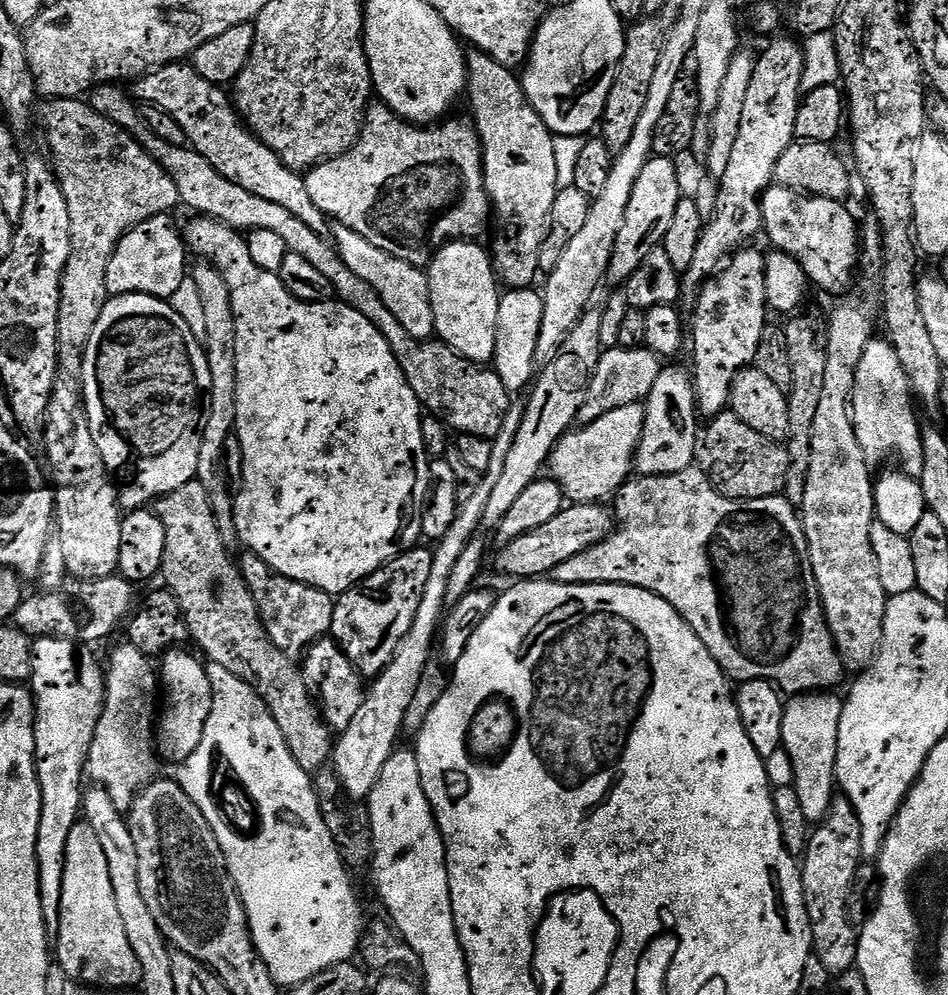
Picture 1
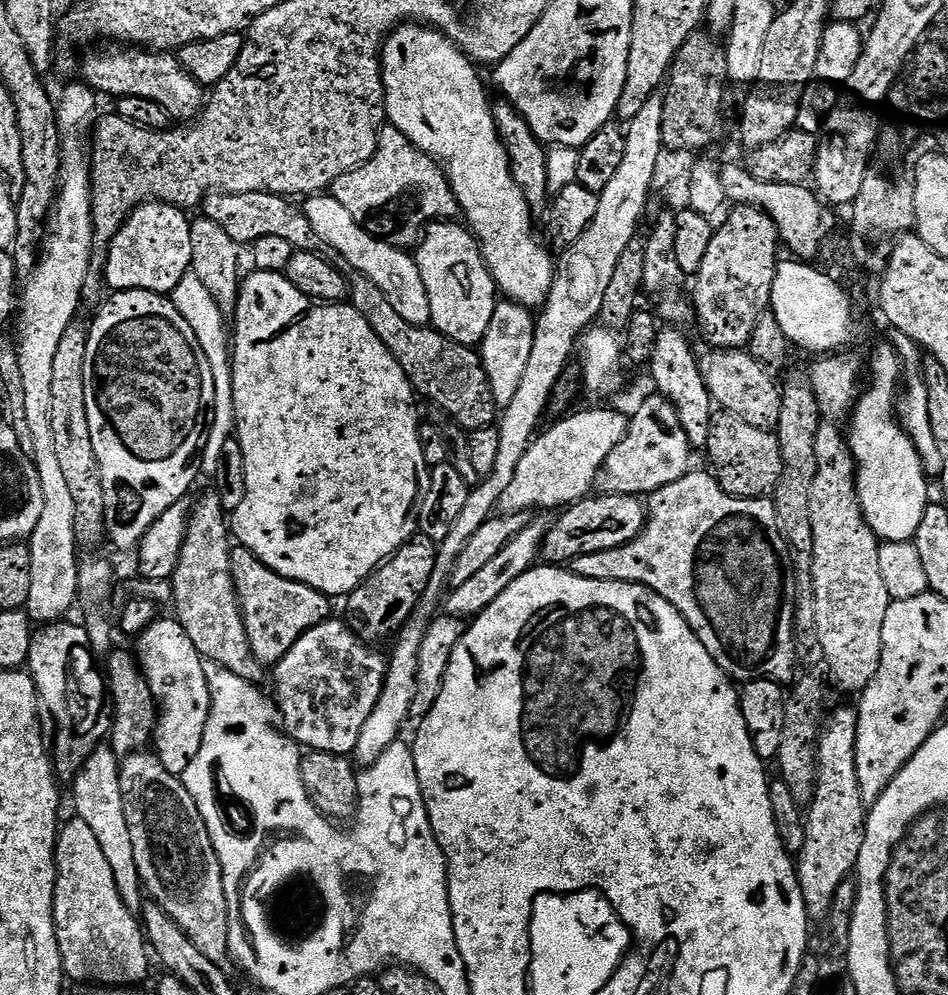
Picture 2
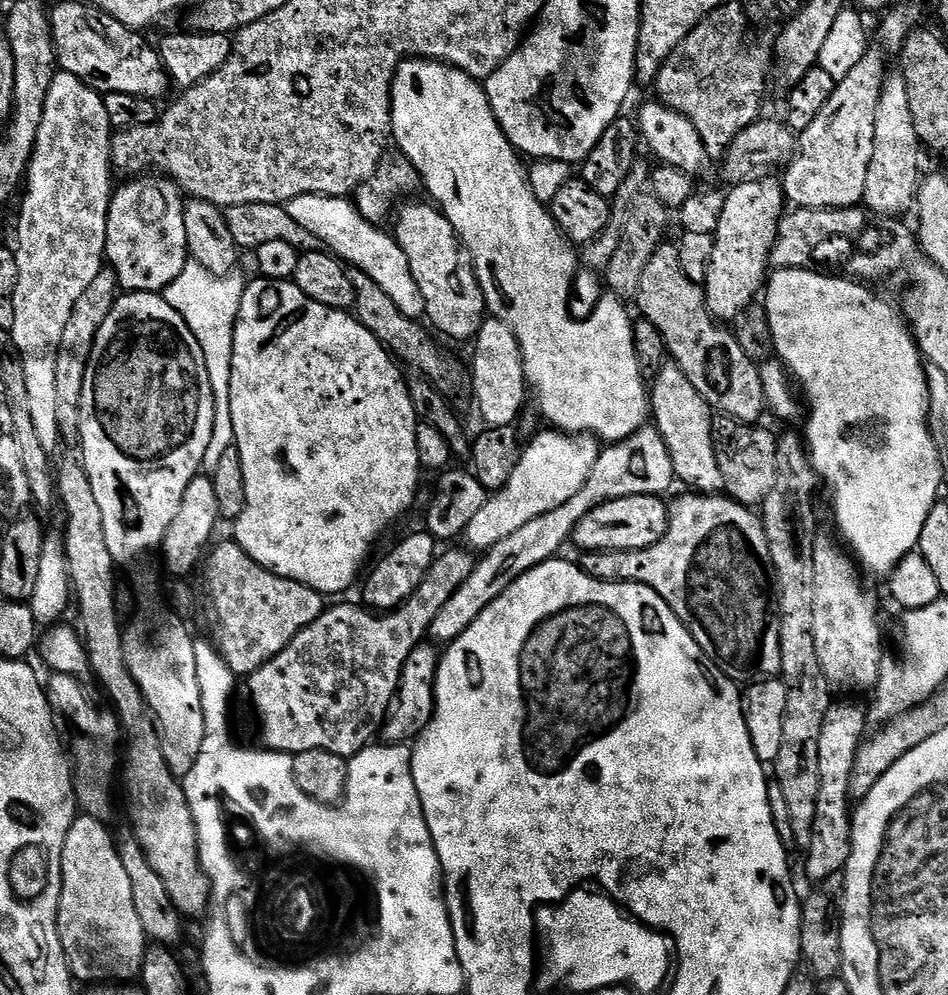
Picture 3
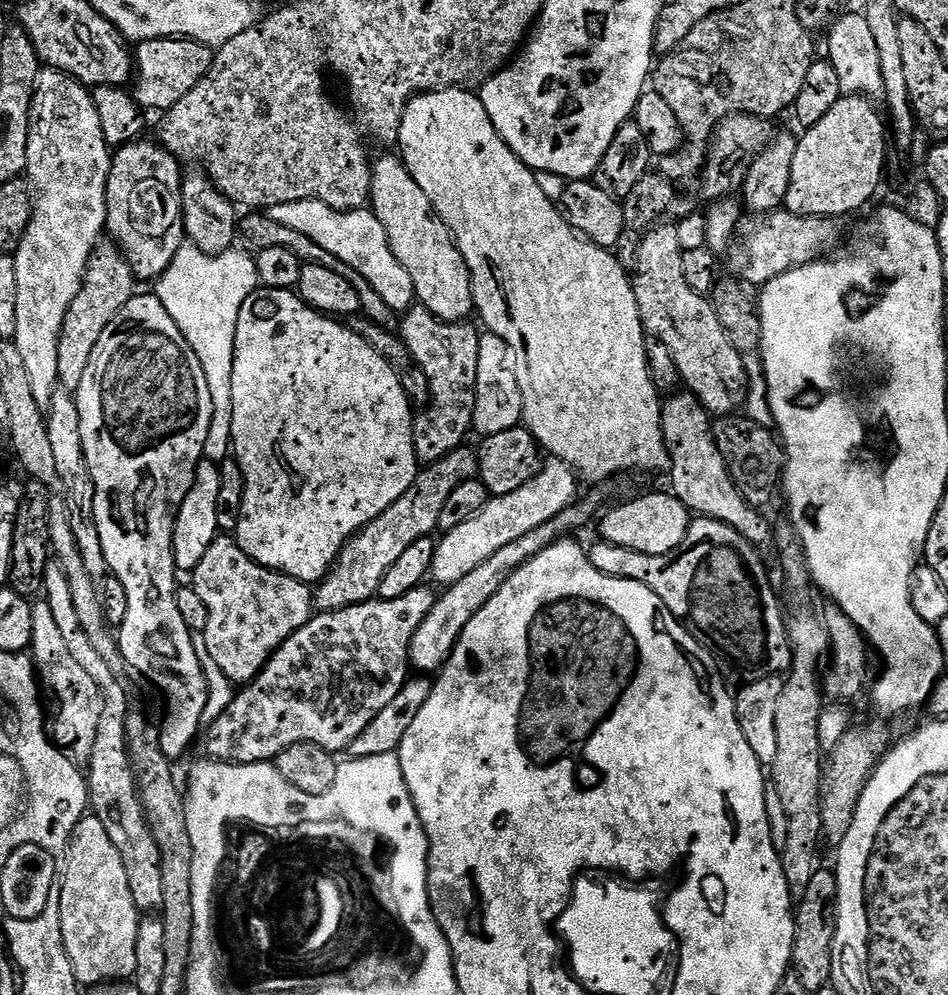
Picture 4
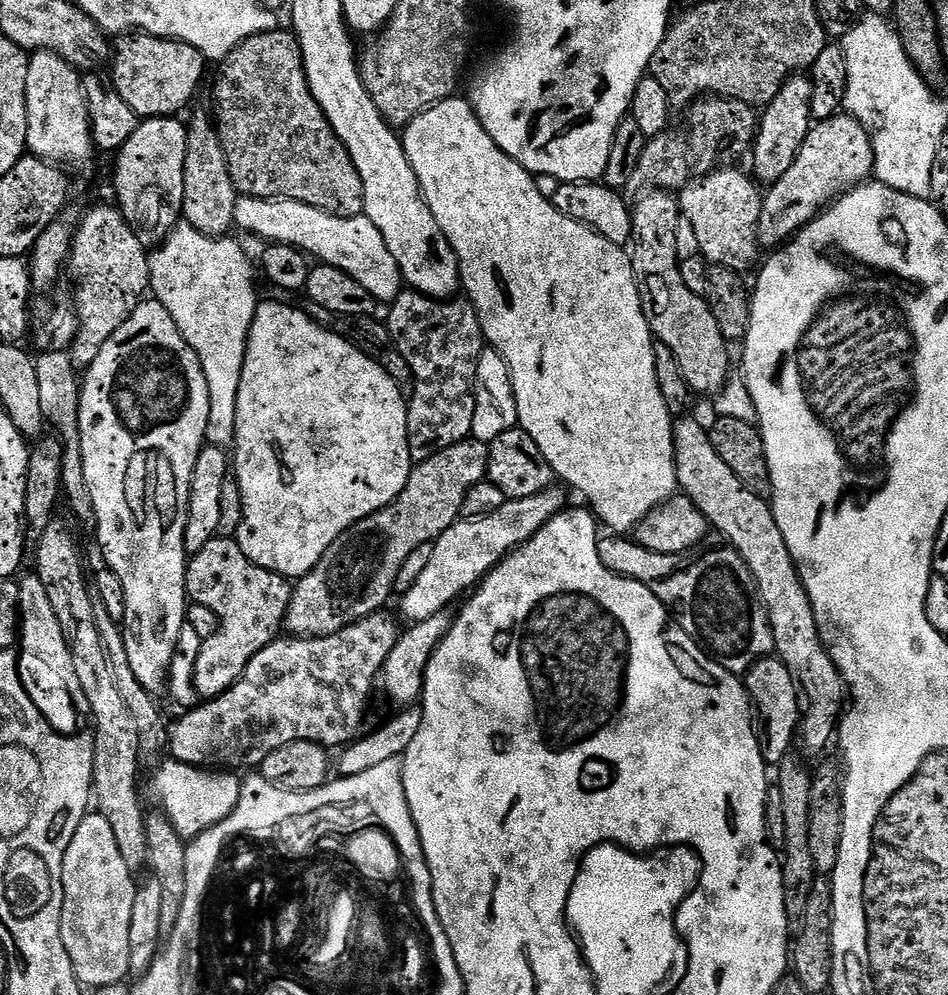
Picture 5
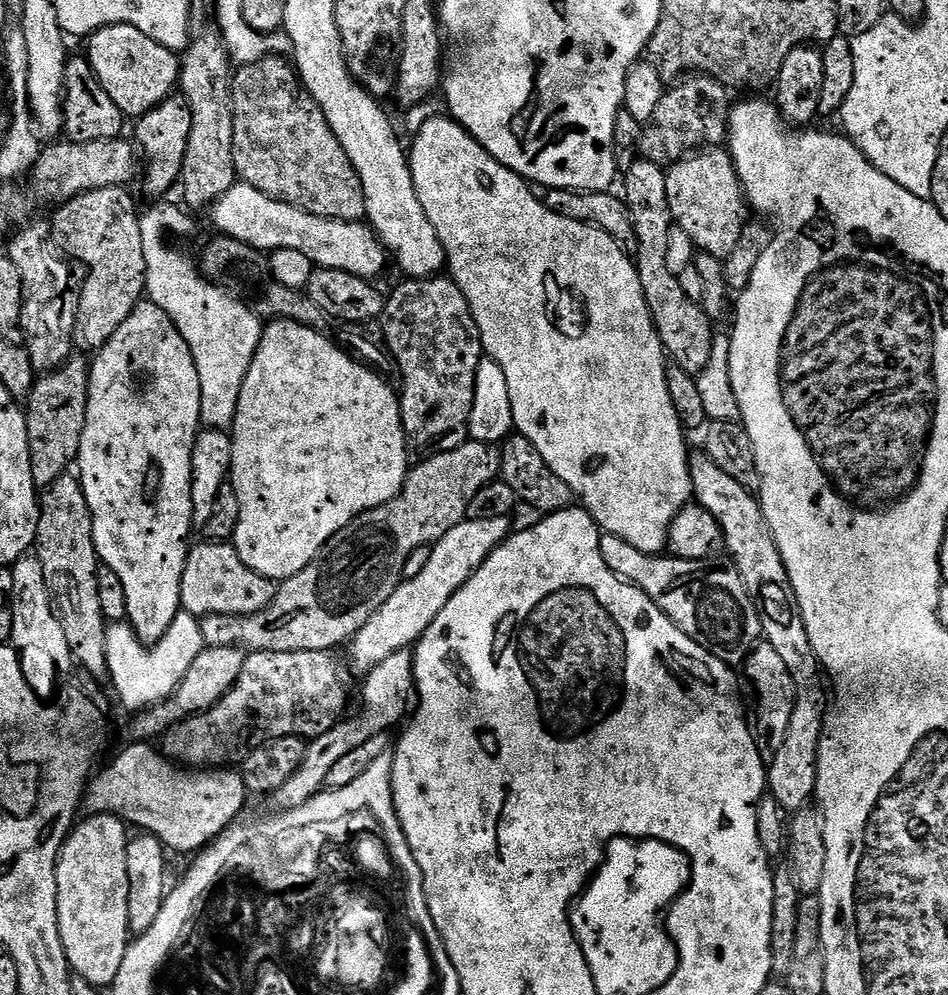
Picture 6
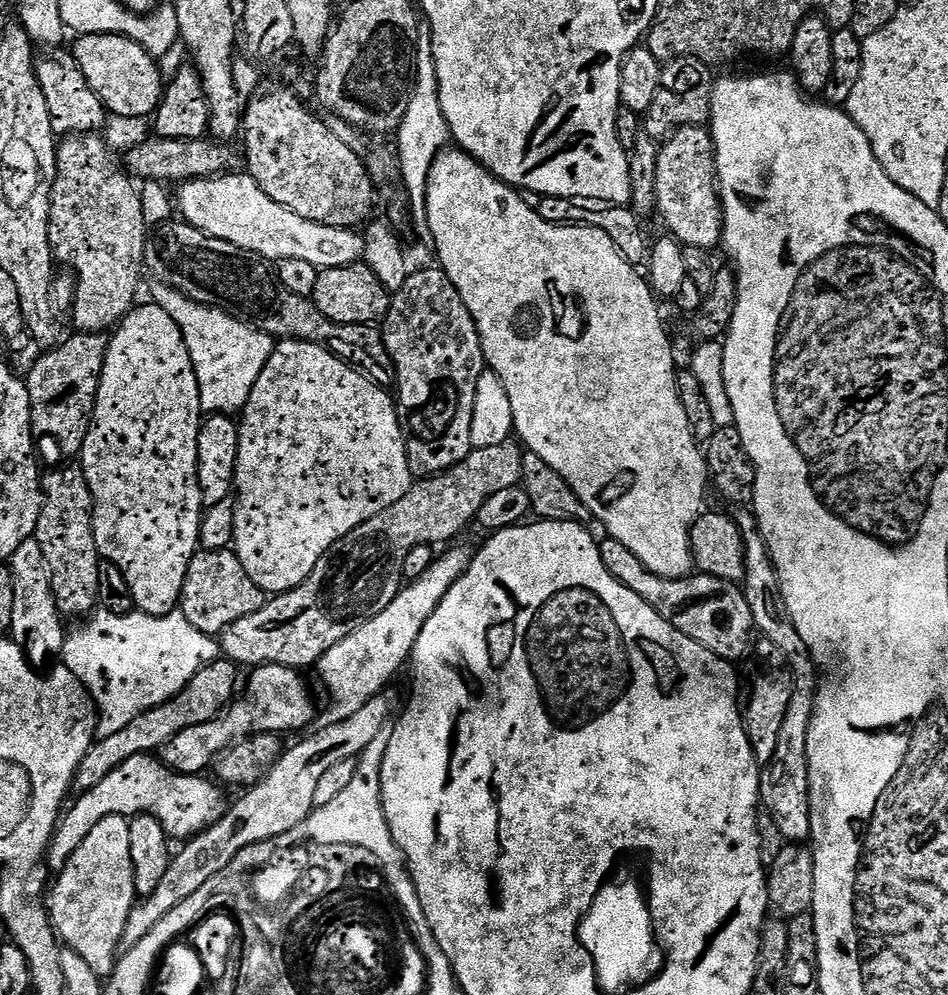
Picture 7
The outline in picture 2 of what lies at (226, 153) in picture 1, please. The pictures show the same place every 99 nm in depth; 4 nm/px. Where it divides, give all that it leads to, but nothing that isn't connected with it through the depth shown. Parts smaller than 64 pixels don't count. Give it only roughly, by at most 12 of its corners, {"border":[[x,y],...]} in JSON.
{"border":[[108,46],[83,83],[150,98],[176,122],[199,117],[205,89],[175,55]]}

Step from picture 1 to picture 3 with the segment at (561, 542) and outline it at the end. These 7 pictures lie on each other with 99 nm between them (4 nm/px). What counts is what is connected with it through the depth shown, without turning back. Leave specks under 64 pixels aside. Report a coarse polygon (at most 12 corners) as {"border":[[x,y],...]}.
{"border":[[660,496],[606,502],[572,531],[581,553],[649,548],[668,529]]}

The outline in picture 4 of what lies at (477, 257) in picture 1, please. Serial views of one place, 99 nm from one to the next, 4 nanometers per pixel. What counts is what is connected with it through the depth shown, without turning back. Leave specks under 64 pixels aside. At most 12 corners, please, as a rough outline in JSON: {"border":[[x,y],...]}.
{"border":[[399,155],[372,164],[370,208],[422,307],[476,307],[452,231]]}

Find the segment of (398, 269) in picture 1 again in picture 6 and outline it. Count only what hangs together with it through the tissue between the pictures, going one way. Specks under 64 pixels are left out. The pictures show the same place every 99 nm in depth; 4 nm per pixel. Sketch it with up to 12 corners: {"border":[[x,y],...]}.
{"border":[[237,182],[217,233],[375,281],[386,253],[364,222],[327,220]]}

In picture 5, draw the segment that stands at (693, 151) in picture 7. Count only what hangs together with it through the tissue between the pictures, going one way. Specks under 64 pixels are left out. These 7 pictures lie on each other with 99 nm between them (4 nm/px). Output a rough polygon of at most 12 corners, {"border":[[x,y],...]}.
{"border":[[736,166],[679,193],[709,265],[756,260],[757,181]]}

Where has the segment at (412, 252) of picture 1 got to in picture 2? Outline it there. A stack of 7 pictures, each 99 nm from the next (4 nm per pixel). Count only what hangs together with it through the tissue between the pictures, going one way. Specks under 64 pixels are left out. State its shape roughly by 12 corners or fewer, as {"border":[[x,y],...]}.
{"border":[[397,128],[330,194],[412,250],[460,212],[448,175]]}

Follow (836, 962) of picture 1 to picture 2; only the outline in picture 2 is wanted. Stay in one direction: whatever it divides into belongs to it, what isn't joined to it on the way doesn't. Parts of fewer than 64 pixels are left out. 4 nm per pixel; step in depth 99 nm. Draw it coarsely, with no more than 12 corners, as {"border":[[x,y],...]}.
{"border":[[855,707],[831,709],[795,861],[808,919],[855,873],[868,808]]}

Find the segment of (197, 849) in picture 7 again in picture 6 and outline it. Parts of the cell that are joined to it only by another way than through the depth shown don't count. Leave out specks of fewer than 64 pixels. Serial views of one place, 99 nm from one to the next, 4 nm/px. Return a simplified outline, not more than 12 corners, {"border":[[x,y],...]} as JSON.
{"border":[[413,649],[363,677],[353,716],[309,743],[274,793],[280,810],[310,802],[350,750],[392,730],[414,696]]}

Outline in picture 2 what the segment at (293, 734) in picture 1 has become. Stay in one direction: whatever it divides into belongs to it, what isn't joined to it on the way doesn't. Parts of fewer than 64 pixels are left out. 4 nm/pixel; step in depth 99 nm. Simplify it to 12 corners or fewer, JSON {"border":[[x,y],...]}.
{"border":[[216,491],[190,508],[171,579],[201,658],[260,682]]}

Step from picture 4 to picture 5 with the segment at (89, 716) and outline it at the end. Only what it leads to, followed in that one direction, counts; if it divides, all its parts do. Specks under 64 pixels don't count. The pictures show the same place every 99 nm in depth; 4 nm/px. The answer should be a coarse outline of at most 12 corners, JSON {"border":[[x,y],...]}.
{"border":[[40,577],[19,581],[17,668],[61,735],[92,706]]}

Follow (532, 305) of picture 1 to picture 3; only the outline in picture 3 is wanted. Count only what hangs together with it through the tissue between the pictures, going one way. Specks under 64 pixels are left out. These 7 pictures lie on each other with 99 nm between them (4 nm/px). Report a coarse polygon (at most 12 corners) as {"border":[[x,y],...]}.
{"border":[[485,319],[471,395],[489,428],[510,428],[530,389],[506,322]]}

